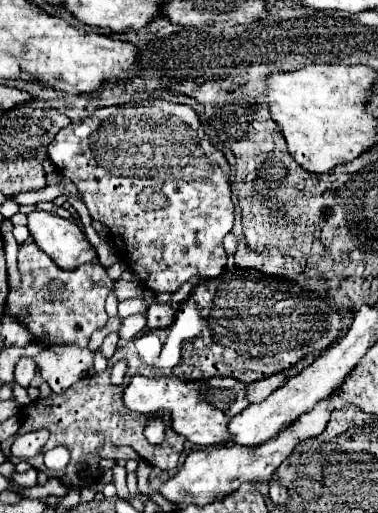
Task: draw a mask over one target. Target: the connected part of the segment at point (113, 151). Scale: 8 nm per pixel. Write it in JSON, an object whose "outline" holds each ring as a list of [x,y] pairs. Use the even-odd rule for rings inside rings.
{"outline":[[[146,99],[146,101],[138,101],[138,103],[112,105],[112,107],[96,109],[96,113],[92,113],[90,117],[86,117],[78,123],[70,123],[68,127],[60,129],[54,143],[48,147],[48,157],[54,163],[56,171],[76,185],[76,189],[78,189],[82,201],[86,203],[92,219],[100,221],[102,225],[108,227],[110,243],[124,255],[122,257],[124,263],[138,275],[138,279],[142,281],[144,287],[148,287],[156,293],[178,291],[194,275],[218,277],[224,271],[226,253],[224,253],[224,247],[222,247],[222,239],[224,239],[226,233],[230,233],[232,223],[234,223],[234,203],[232,203],[232,197],[230,197],[230,183],[228,183],[230,169],[228,169],[228,163],[226,163],[224,155],[208,141],[206,133],[202,131],[202,125],[198,121],[198,115],[192,111],[192,107],[170,103],[170,101],[164,101],[164,99]]]}

